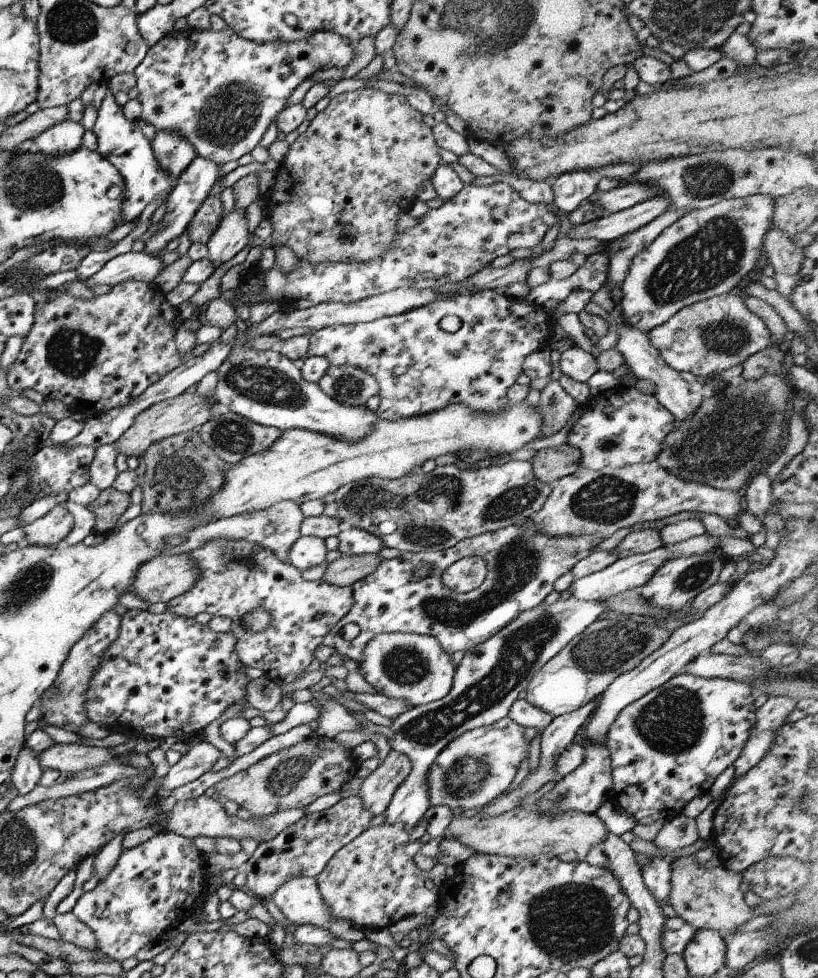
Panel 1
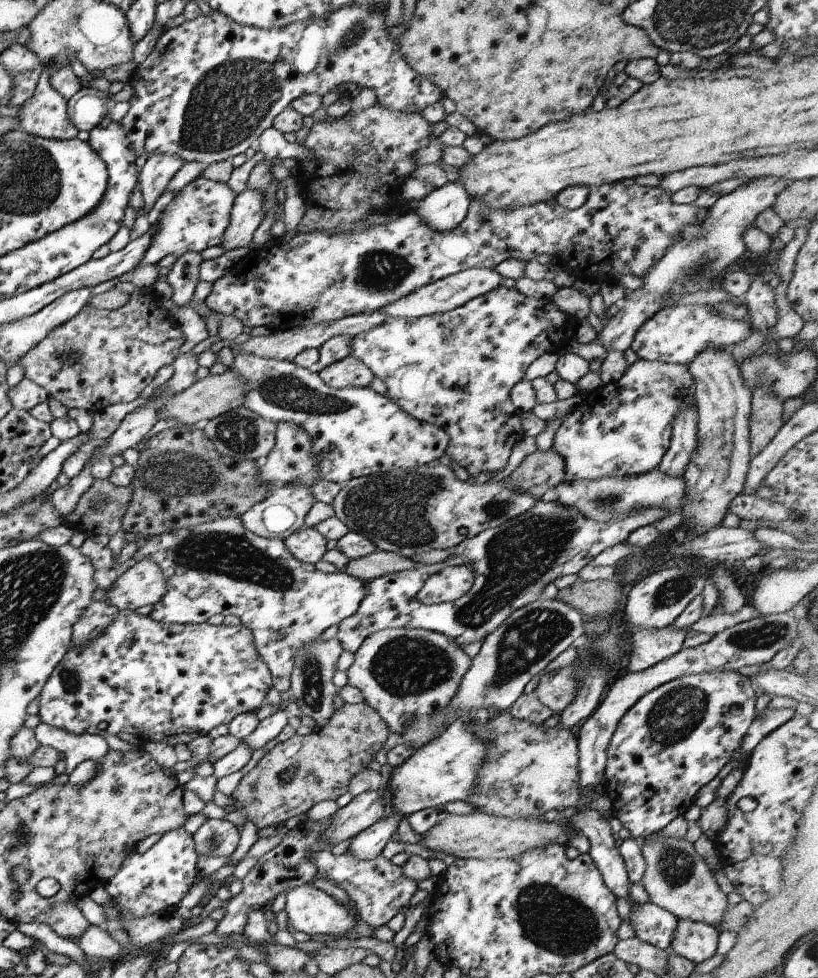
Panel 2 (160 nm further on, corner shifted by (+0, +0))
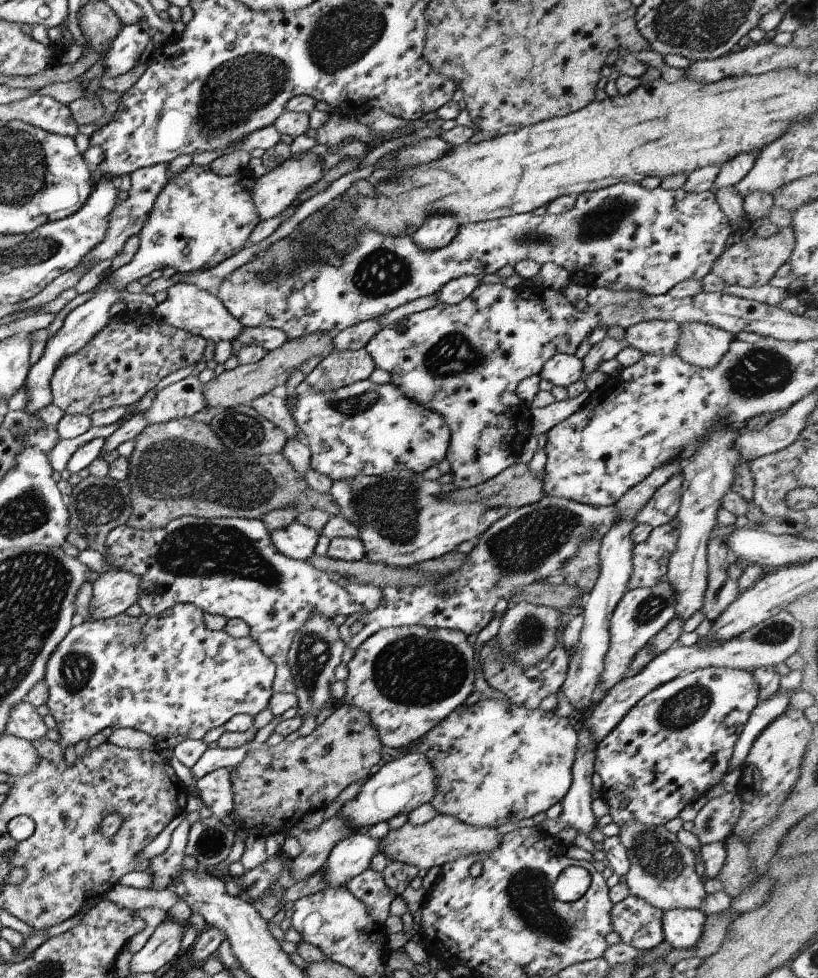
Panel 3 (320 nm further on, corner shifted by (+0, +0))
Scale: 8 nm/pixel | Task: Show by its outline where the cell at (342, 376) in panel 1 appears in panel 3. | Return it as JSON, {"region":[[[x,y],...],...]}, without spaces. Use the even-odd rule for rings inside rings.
{"region":[[[364,348],[331,351],[304,377],[301,386],[315,391],[332,391],[369,378],[376,366]]]}

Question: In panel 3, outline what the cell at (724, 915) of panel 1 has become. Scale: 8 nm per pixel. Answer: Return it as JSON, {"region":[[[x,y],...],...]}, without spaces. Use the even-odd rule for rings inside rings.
{"region":[[[627,821],[621,823],[616,837],[625,849],[627,860],[629,861],[628,871],[624,874],[625,884],[628,894],[642,898],[651,906],[660,911],[669,909],[698,909],[705,890],[702,888],[702,877],[698,876],[693,868],[694,853],[685,847],[675,833],[670,833],[664,826],[653,827],[643,824],[641,821]]]}

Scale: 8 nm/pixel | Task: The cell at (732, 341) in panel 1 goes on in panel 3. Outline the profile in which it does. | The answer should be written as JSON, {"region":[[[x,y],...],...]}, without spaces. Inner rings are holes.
{"region":[[[641,321],[624,329],[627,346],[637,347],[645,355],[674,353],[680,326],[675,321]]]}

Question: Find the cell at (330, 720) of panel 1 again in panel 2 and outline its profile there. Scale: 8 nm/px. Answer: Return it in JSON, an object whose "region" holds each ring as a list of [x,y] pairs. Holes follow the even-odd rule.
{"region":[[[319,637],[301,645],[294,654],[293,668],[290,674],[291,694],[295,699],[297,708],[314,720],[316,727],[322,727],[331,716],[333,710],[333,696],[337,693],[337,687],[333,685],[331,677],[335,674],[335,661],[341,654],[340,642],[335,638],[321,640]]]}

